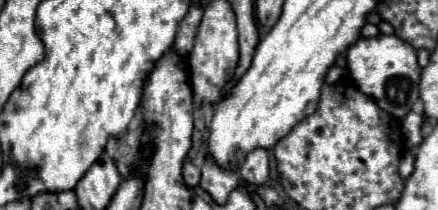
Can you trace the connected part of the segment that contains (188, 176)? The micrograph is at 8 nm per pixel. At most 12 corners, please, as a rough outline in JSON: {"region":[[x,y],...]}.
{"region":[[183,165],[183,181],[189,187],[199,183],[199,167]]}

